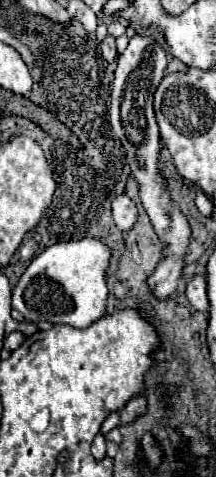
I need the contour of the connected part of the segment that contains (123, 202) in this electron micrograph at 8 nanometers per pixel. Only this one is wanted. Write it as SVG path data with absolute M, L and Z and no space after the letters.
M121 194L121 196L115 196L113 204L111 204L111 212L113 212L113 222L115 226L121 230L121 232L129 232L131 226L135 224L137 220L137 208L135 204L131 202L129 196Z

